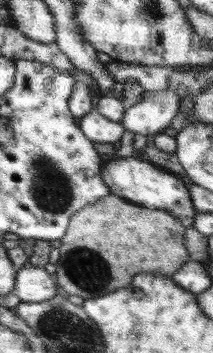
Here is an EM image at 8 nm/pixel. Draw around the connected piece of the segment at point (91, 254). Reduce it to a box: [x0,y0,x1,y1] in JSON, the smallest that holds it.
[55,197,191,300]

